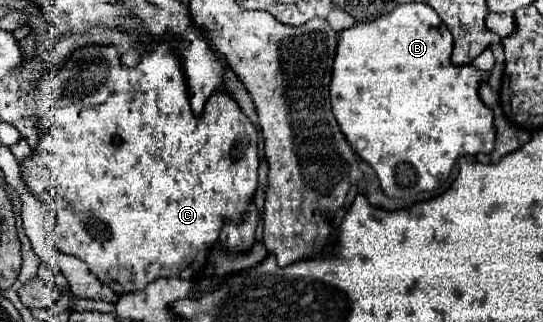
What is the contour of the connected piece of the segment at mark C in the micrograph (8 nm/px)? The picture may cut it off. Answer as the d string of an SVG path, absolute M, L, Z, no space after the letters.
M153 45L141 59L141 63L133 69L125 69L119 63L119 55L115 47L85 47L75 53L61 69L59 73L43 75L39 81L39 107L43 107L45 117L41 121L41 141L37 153L33 157L25 159L21 163L21 175L27 187L41 199L43 191L51 191L55 195L55 201L49 205L51 211L57 213L57 227L53 233L51 243L65 255L77 257L85 261L105 285L119 283L123 287L139 287L139 289L119 289L119 293L135 293L147 287L151 281L159 277L179 277L179 273L187 267L201 273L205 261L207 261L207 249L213 247L213 243L219 237L219 231L223 223L241 223L247 215L249 201L253 201L253 195L257 191L257 169L259 169L259 155L257 155L257 129L251 125L251 121L243 115L237 101L225 93L215 93L199 119L193 117L189 107L189 97L185 89L183 79L183 67L181 59L173 53L169 45Z

